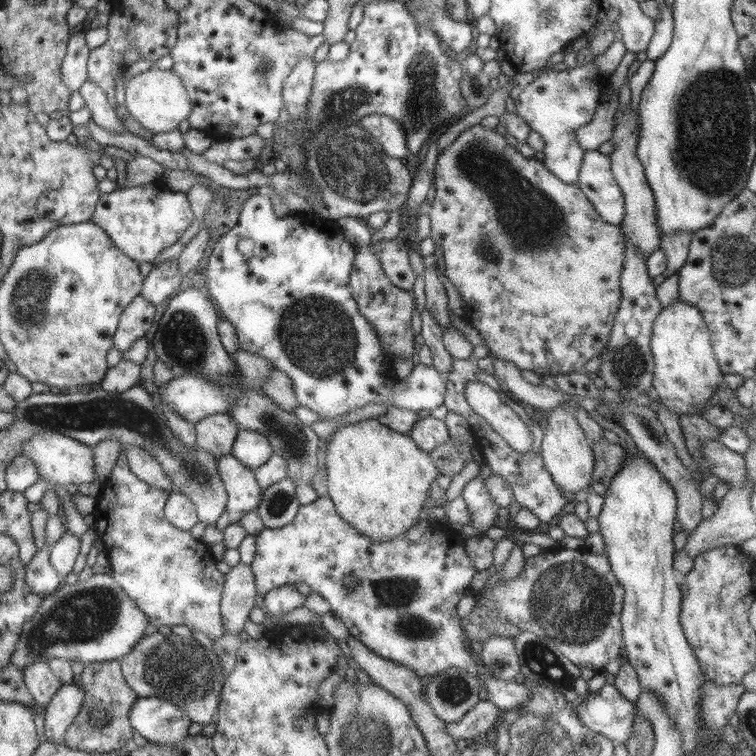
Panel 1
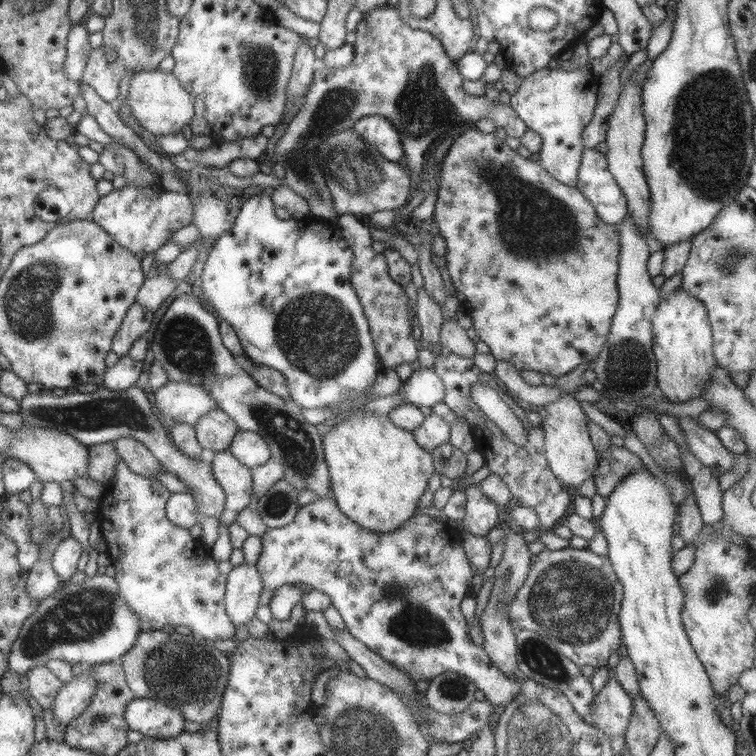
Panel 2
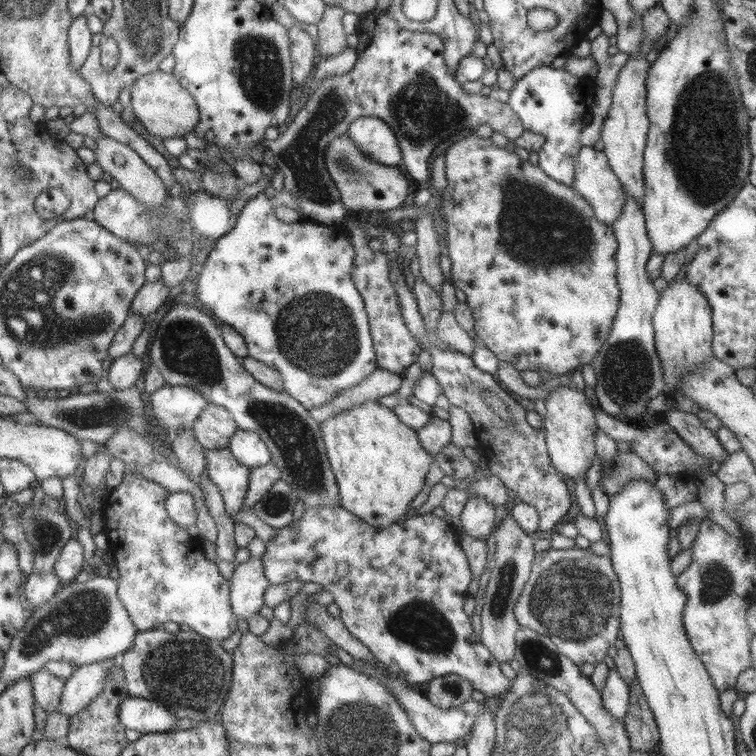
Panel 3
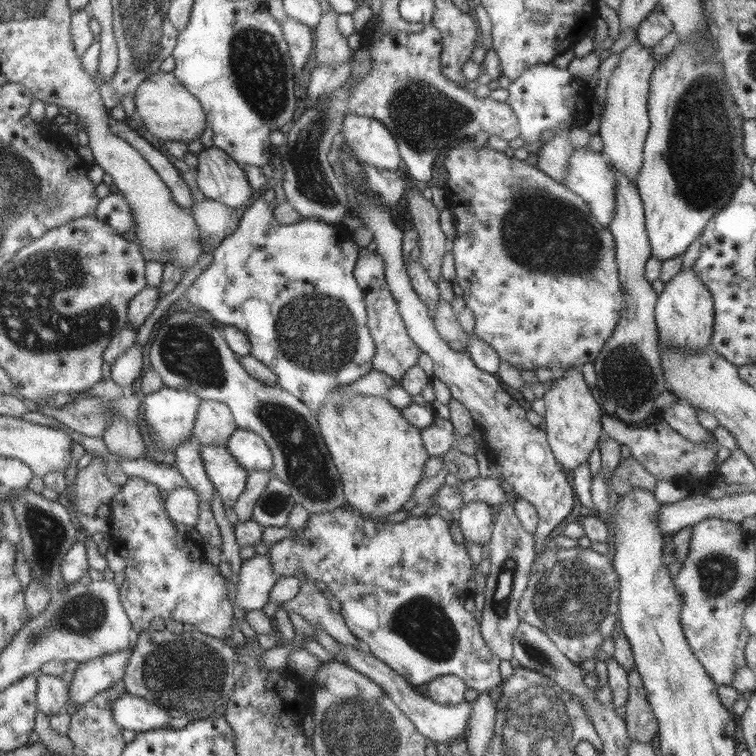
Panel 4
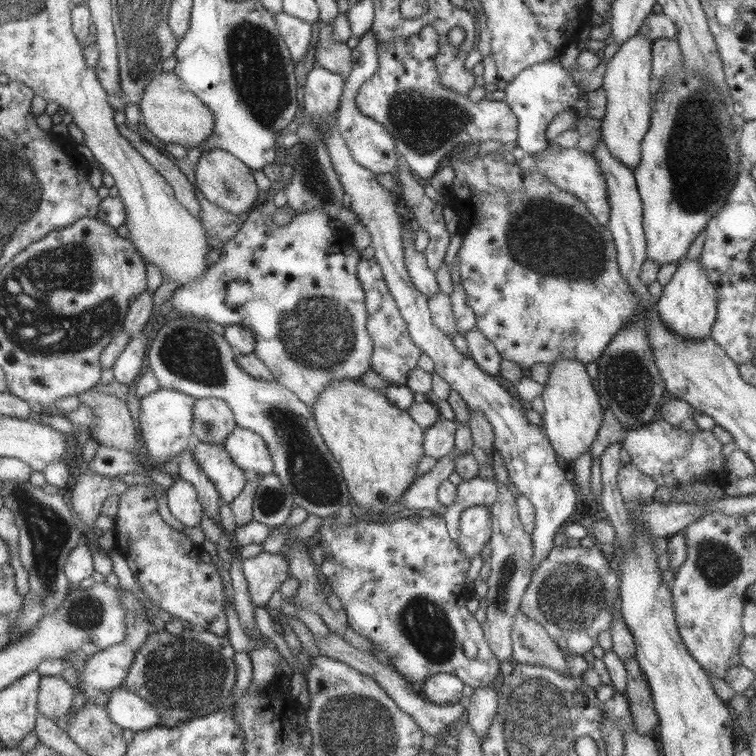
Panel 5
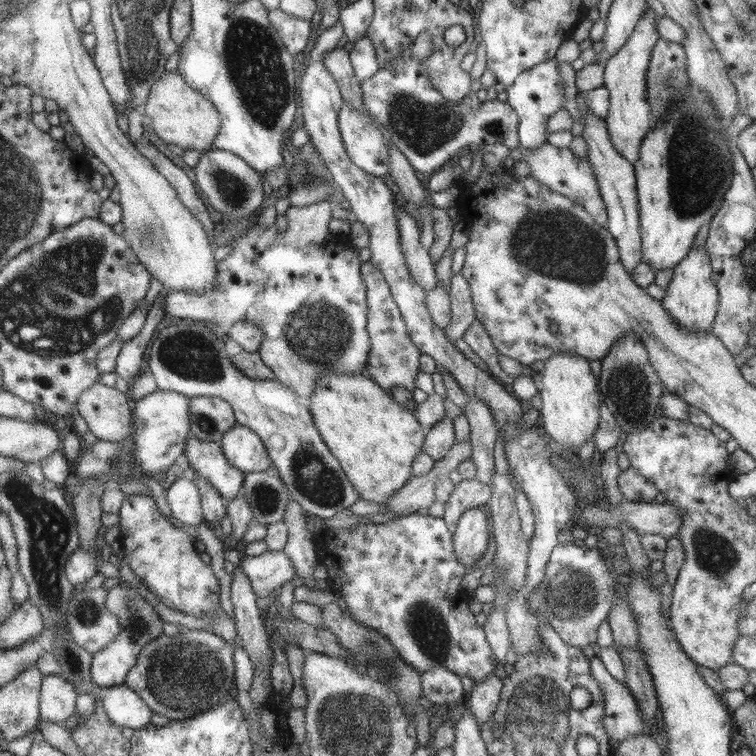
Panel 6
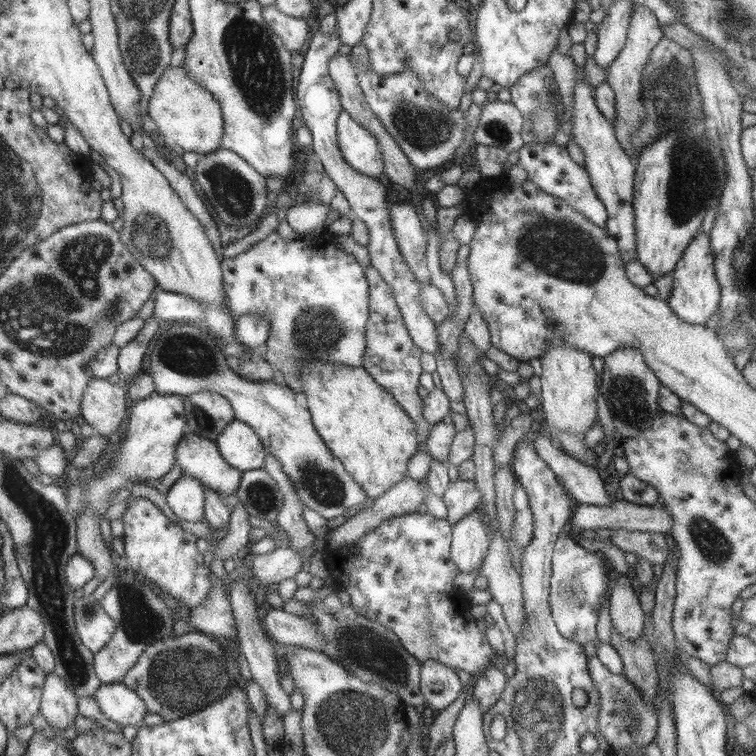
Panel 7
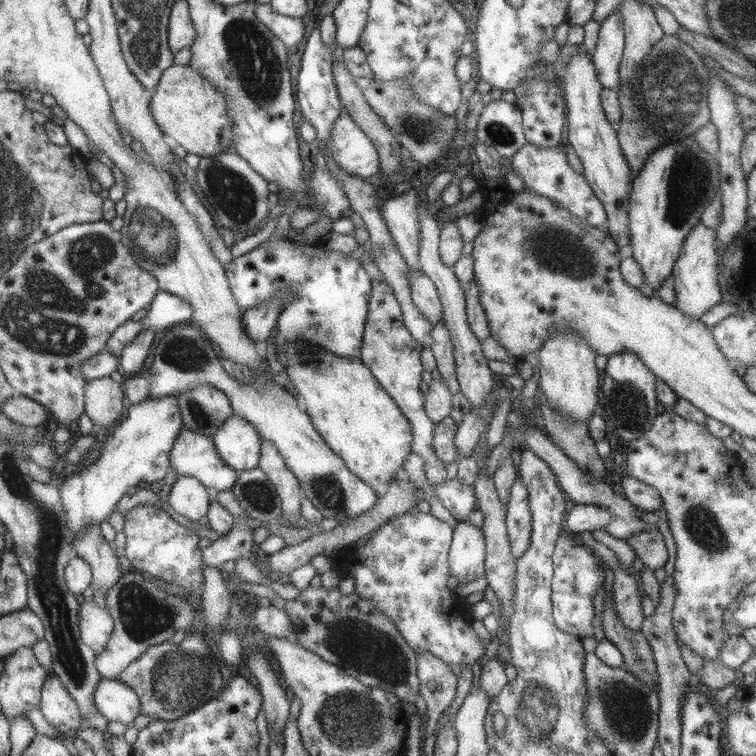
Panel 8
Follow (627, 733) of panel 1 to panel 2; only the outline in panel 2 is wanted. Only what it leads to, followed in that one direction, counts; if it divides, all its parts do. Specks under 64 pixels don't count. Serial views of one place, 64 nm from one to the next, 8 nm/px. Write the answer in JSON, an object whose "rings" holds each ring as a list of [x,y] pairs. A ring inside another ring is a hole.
{"rings":[[[609,679],[594,697],[589,722],[607,736],[625,736],[633,713],[633,698],[615,679]]]}

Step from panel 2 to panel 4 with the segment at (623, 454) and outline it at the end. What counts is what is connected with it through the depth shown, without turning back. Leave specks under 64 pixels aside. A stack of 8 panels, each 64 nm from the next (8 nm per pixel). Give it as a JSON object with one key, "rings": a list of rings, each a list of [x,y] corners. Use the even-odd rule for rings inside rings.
{"rings":[[[632,455],[620,459],[618,468],[614,470],[614,476],[610,478],[611,490],[623,495],[634,488],[653,491],[656,489],[656,478],[638,461]]]}

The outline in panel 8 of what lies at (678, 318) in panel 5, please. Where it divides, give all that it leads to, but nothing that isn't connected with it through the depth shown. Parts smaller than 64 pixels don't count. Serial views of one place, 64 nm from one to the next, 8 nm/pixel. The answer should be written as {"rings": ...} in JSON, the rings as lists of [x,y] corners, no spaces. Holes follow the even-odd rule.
{"rings":[[[699,222],[681,244],[673,273],[676,300],[673,304],[682,314],[692,318],[702,318],[710,308],[724,300],[719,285],[719,255],[715,247],[716,231]]]}

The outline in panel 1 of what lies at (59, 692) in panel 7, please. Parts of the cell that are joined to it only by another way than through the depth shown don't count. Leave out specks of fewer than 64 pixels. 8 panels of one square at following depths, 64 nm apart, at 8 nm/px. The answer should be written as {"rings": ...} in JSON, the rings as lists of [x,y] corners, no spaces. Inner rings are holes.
{"rings":[[[44,659],[29,664],[22,671],[25,685],[34,697],[35,704],[46,706],[62,686],[61,680]]]}

